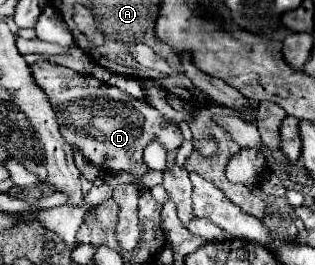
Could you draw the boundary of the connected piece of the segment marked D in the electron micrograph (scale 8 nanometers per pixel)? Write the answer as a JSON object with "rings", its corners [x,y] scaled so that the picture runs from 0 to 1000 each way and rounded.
{"rings":[[[149,226],[98,242],[98,264],[111,309],[162,377],[200,521],[225,551],[251,558],[263,589],[327,649],[410,649],[448,664],[467,649],[454,566],[486,521],[505,521],[530,574],[562,566],[581,536],[575,491],[556,468],[530,460],[505,415],[479,408],[454,377],[416,370],[378,332],[359,332],[283,279],[244,279],[225,257],[162,242]]]}

